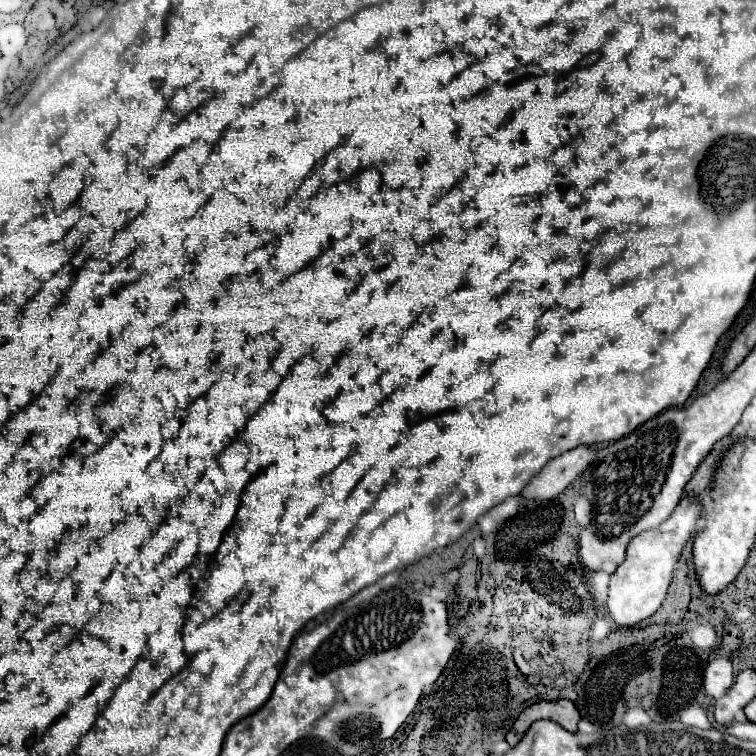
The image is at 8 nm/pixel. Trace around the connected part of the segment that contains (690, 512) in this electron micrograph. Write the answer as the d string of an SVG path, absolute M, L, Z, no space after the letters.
M682 498L672 516L662 522L658 528L640 532L632 538L626 560L618 566L618 570L610 578L610 592L608 592L608 614L620 628L632 628L638 622L650 618L666 598L668 584L672 580L672 570L678 554L682 552L684 544L692 536L692 530L698 522L700 514L700 500Z

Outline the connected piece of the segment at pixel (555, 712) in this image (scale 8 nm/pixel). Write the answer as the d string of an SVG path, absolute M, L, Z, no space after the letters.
M542 700L542 702L536 702L534 706L526 708L518 716L512 730L506 734L506 742L510 746L516 746L536 720L552 720L552 722L560 724L562 728L566 728L568 732L578 732L580 712L570 700L556 700L556 702L544 702Z

